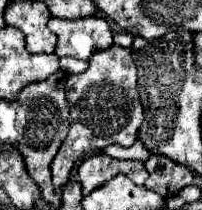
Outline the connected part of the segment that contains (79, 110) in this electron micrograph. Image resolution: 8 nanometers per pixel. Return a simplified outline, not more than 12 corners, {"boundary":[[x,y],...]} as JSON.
{"boundary":[[131,49],[95,51],[65,89],[71,129],[51,163],[113,143],[131,147],[143,123]]}

